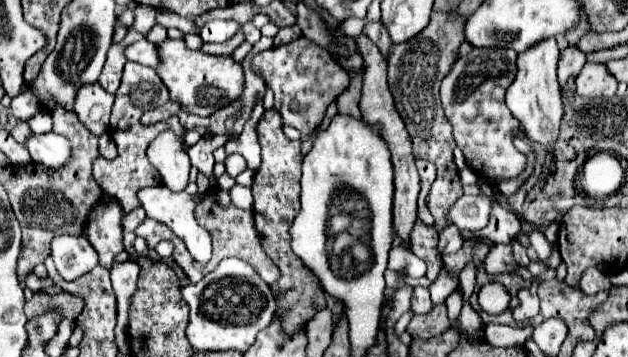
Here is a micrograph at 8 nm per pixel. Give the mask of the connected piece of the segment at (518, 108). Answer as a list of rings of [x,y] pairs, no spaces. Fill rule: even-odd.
[[[545,39],[517,57],[517,75],[507,89],[507,107],[513,117],[519,119],[521,131],[529,141],[551,149],[559,139],[559,123],[563,119],[563,93],[557,81],[557,59],[559,47],[555,39]]]

